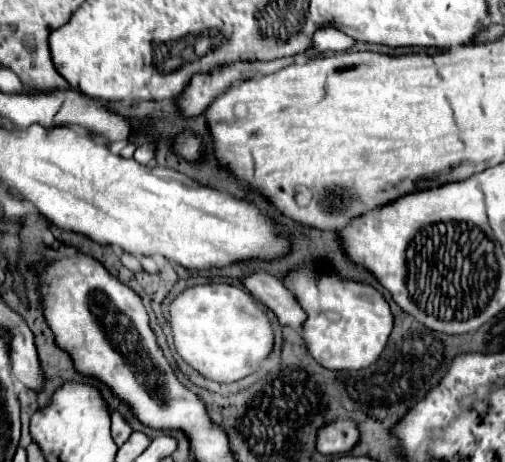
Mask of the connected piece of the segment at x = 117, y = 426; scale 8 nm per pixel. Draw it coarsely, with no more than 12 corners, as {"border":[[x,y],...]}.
{"border":[[119,412],[111,416],[111,436],[121,446],[131,428]]}

